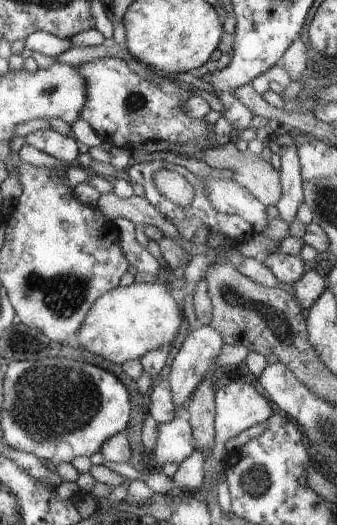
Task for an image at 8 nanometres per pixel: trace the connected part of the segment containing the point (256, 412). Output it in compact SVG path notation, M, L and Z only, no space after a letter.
M232 380L231 383L222 387L214 395L216 414L214 417L215 439L213 442L212 454L208 455L203 467L204 481L209 485L207 489L208 496L214 497L218 495L217 487L213 487L211 483L215 477L214 467L222 462L222 454L225 452L225 442L229 441L241 433L244 429L253 425L262 424L268 421L271 414L273 414L273 407L271 402L265 399L261 393L258 393L251 385L243 383L240 380Z

